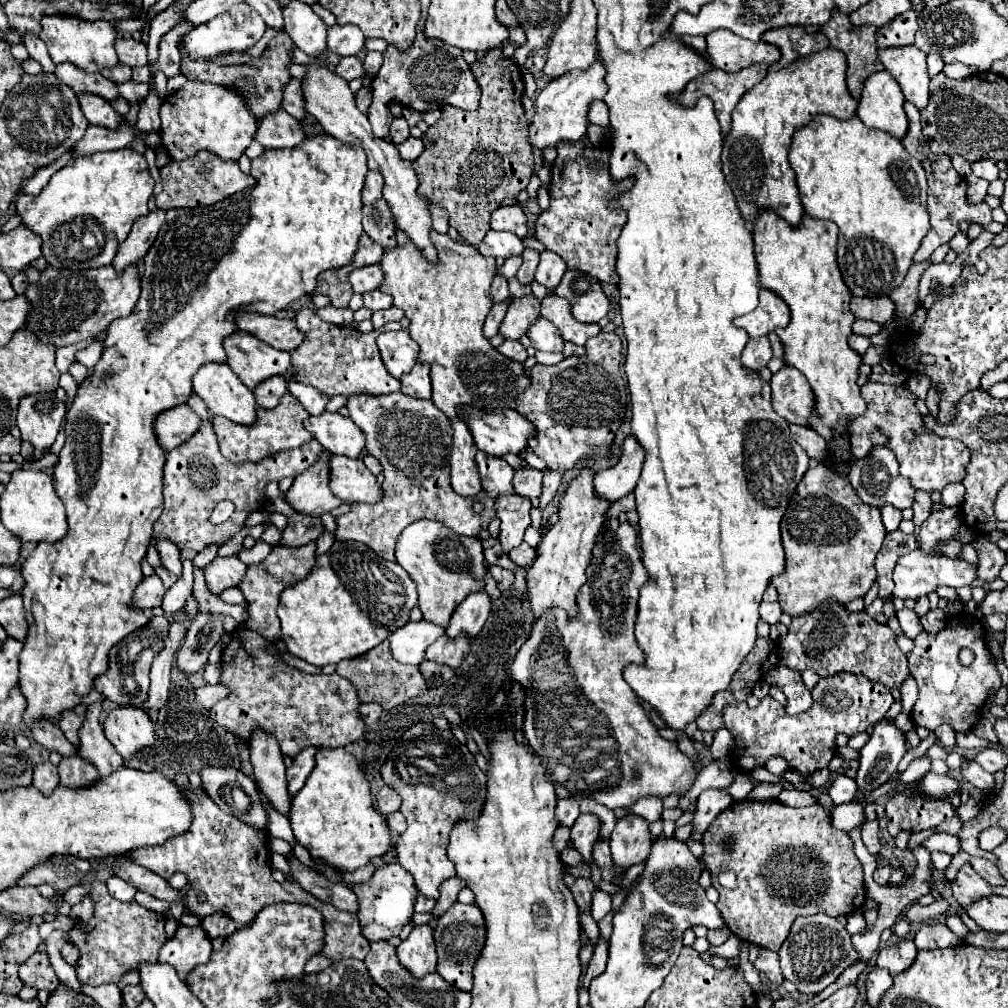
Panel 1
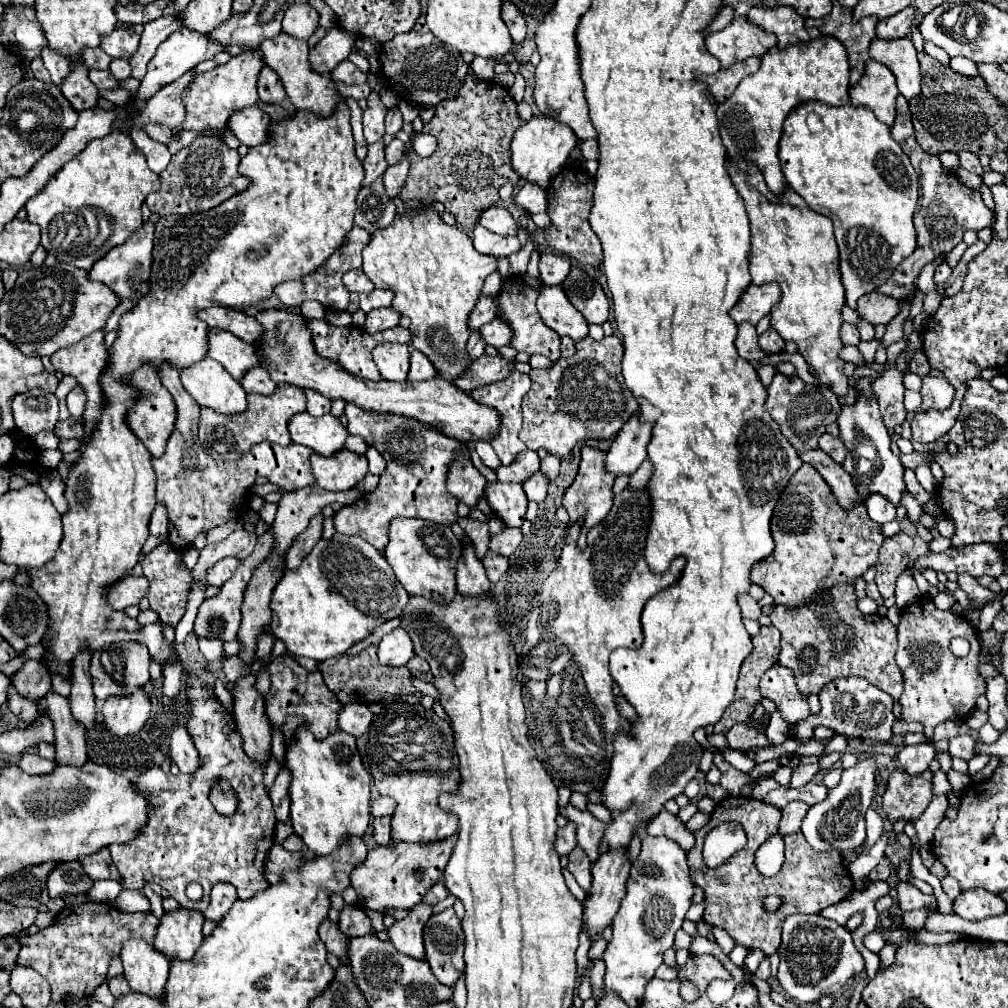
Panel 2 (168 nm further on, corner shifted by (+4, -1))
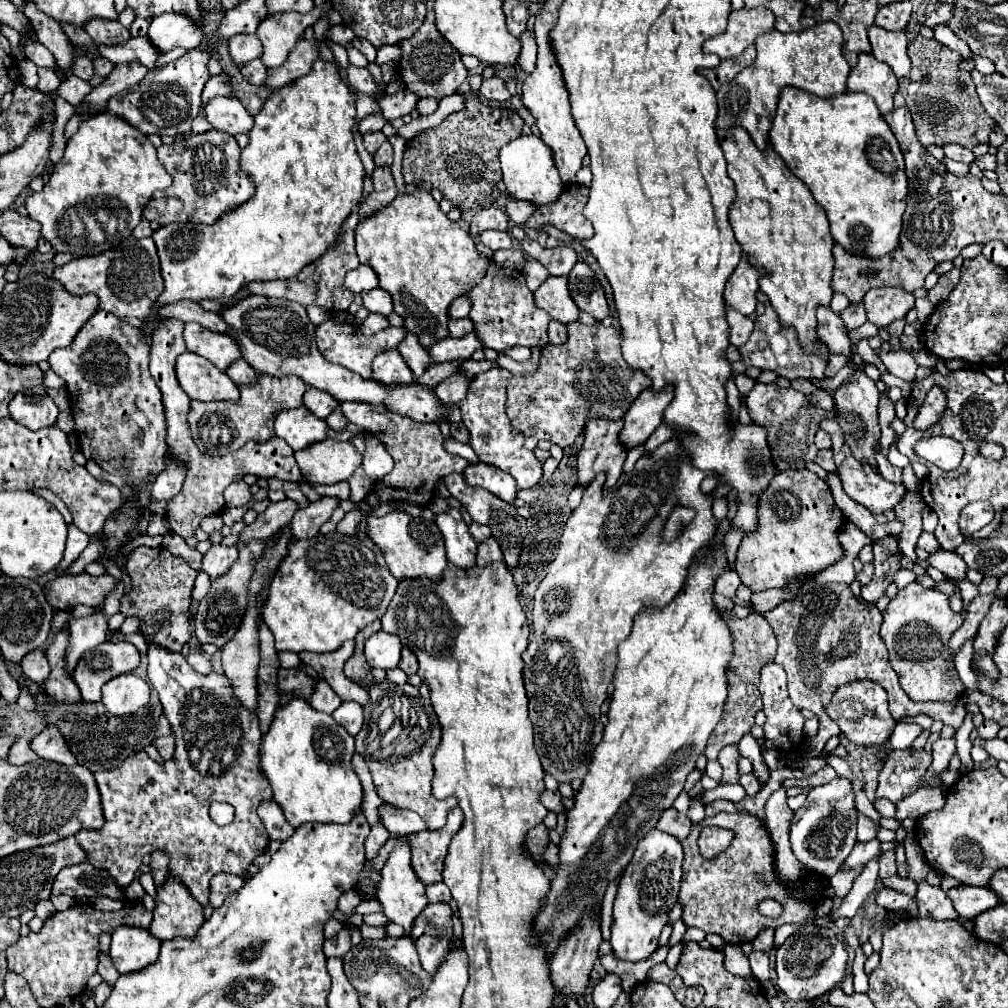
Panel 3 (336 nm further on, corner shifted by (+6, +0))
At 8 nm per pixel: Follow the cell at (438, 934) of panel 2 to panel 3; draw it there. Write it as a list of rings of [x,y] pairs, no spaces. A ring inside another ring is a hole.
[[[448,903],[428,905],[412,925],[412,941],[418,949],[422,967],[434,975],[448,957],[452,939],[452,909]]]

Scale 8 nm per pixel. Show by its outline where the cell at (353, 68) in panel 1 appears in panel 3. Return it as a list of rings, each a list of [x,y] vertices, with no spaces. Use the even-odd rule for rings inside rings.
[[[348,65],[346,71],[348,71],[348,81],[350,81],[350,85],[352,85],[354,89],[358,89],[358,91],[362,91],[362,93],[368,93],[370,97],[374,97],[374,95],[380,93],[380,89],[376,87],[376,83],[374,83],[372,75],[368,73],[368,69]]]

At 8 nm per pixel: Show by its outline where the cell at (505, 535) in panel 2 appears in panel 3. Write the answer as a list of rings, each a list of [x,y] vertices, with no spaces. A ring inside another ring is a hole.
[[[472,523],[472,525],[470,525],[470,533],[472,533],[472,537],[474,537],[478,543],[486,541],[488,537],[492,537],[490,529],[488,529],[486,525],[480,525],[480,523]]]

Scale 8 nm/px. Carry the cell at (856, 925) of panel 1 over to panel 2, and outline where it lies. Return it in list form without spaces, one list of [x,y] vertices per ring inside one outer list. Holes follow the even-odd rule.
[[[926,908],[926,910],[914,910],[914,912],[908,912],[908,914],[902,916],[902,920],[904,920],[904,924],[906,924],[908,928],[914,930],[914,928],[922,928],[928,916],[930,916],[930,910]]]

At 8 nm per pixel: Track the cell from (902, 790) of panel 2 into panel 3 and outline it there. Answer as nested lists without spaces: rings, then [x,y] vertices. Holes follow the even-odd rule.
[[[892,751],[880,771],[876,799],[884,797],[892,803],[898,803],[900,799],[916,793],[930,763],[932,755],[926,751]]]

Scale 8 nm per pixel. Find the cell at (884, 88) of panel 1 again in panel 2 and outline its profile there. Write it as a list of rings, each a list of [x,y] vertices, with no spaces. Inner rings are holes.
[[[868,60],[860,82],[850,86],[850,102],[854,106],[868,106],[876,118],[888,126],[892,126],[896,116],[896,96],[894,74],[876,60]]]

